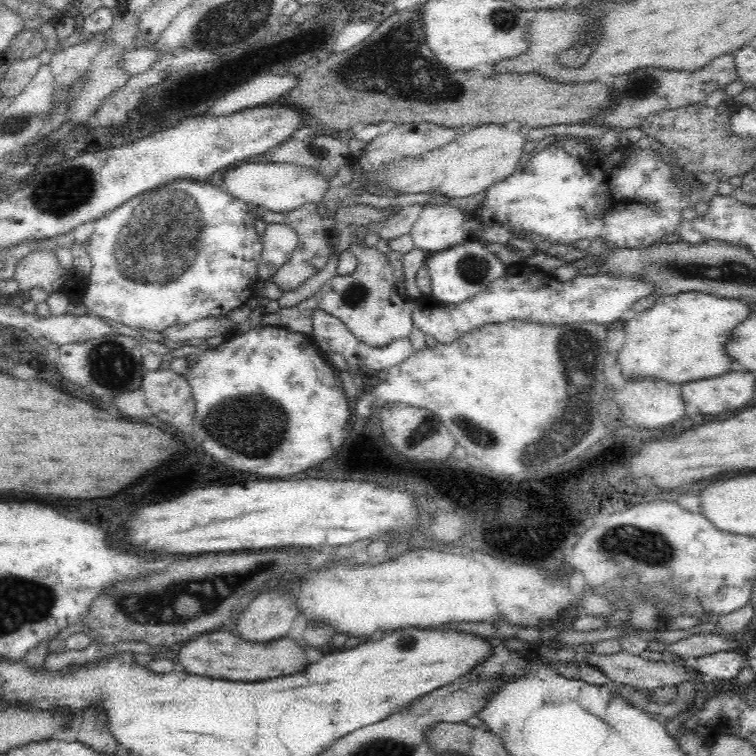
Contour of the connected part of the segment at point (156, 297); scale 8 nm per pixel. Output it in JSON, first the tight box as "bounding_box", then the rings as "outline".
{"bounding_box":[81,180,262,332],"outline":[[[172,180],[172,182],[160,184],[156,188],[141,192],[138,196],[130,198],[122,203],[118,208],[106,212],[102,218],[97,218],[93,224],[93,233],[85,243],[85,249],[91,259],[91,271],[86,278],[85,290],[81,300],[87,307],[87,312],[92,315],[102,316],[120,324],[126,324],[130,328],[146,328],[152,332],[162,332],[168,326],[176,324],[186,324],[210,316],[226,315],[231,310],[243,305],[256,298],[256,283],[258,278],[258,264],[260,264],[260,255],[262,254],[261,237],[254,228],[255,218],[249,210],[251,206],[230,196],[225,190],[212,184],[200,184],[192,180]]]}

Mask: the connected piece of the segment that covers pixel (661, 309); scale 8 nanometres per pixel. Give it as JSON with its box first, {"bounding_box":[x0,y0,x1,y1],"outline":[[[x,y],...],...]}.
{"bounding_box":[617,292,750,386],"outline":[[[681,292],[674,295],[663,294],[646,310],[637,313],[630,321],[621,322],[625,332],[623,348],[617,353],[625,380],[650,378],[664,380],[684,386],[698,380],[714,378],[729,372],[733,361],[726,351],[726,340],[734,328],[750,316],[748,303],[738,299],[727,299],[705,292]]]}

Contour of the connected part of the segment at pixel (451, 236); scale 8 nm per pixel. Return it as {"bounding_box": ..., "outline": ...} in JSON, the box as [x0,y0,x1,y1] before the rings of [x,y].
{"bounding_box":[410,204,468,253],"outline":[[[426,204],[410,235],[416,248],[435,253],[468,240],[464,213],[452,205]]]}

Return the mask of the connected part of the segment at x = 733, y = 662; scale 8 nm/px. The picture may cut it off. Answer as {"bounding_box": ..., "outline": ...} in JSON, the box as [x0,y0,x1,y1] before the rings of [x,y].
{"bounding_box":[697,651,746,682],"outline":[[[735,651],[713,652],[697,658],[697,670],[702,676],[718,682],[736,679],[745,667],[746,657]]]}

